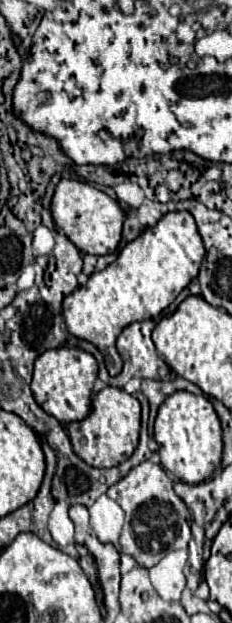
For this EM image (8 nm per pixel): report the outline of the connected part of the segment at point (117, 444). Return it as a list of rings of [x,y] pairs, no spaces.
[[[105,386],[103,390],[93,396],[91,412],[81,422],[71,422],[67,426],[69,440],[75,448],[75,454],[83,458],[87,464],[95,468],[111,468],[115,464],[121,464],[127,460],[139,442],[139,420],[141,420],[141,406],[139,400],[131,394],[127,394],[121,388]]]

